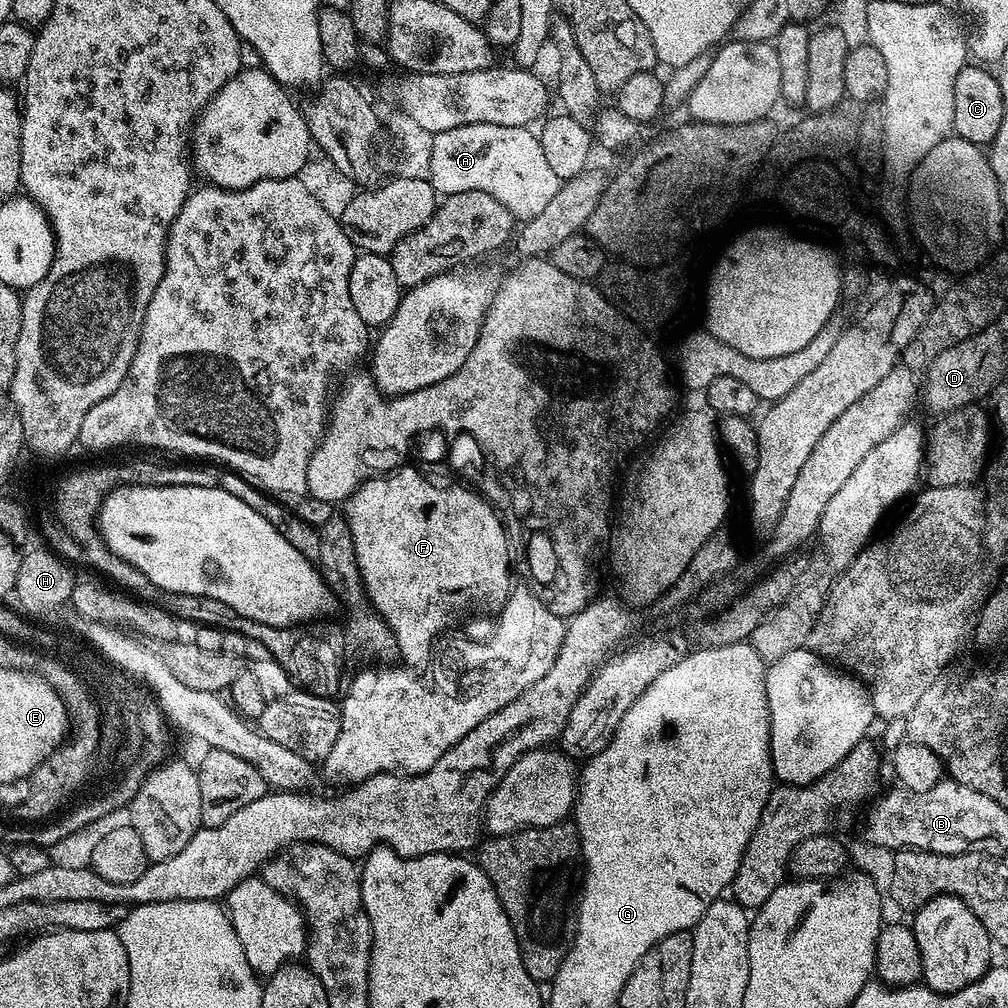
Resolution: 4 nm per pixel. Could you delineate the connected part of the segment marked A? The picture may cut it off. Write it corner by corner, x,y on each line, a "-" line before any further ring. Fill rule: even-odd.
467,124
454,130
437,132
433,138
433,158
430,160
430,176
433,188
441,197
462,194
466,190
482,190
490,194
512,212
517,221
523,222
542,214
542,210
558,194
562,181
542,155
540,137
527,127
498,126
497,124

